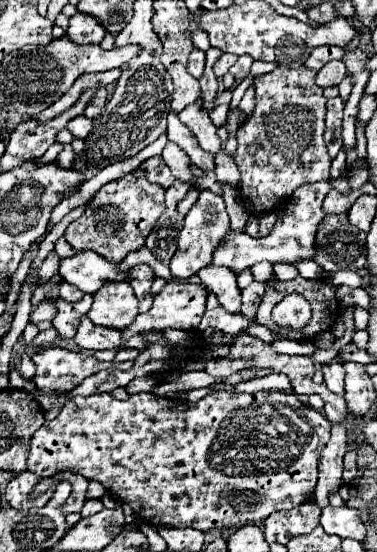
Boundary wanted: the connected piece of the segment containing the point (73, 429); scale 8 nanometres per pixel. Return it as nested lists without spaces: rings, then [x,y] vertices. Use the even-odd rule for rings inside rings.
[[[214,391],[196,403],[182,401],[182,399],[164,399],[158,395],[148,397],[148,393],[130,395],[126,401],[118,401],[110,393],[96,393],[90,397],[70,399],[62,407],[60,415],[54,421],[46,421],[34,433],[34,437],[30,441],[28,471],[32,471],[38,477],[50,477],[50,475],[56,475],[58,471],[74,471],[74,473],[84,475],[86,479],[96,479],[100,483],[106,483],[106,491],[110,495],[114,495],[118,501],[130,505],[136,519],[150,527],[158,527],[162,521],[164,527],[192,527],[202,533],[212,531],[212,529],[238,529],[248,523],[260,523],[276,511],[294,509],[312,495],[312,489],[316,487],[316,481],[318,481],[320,453],[322,453],[324,445],[330,441],[330,427],[332,427],[332,423],[320,411],[302,403],[298,395],[284,393],[284,391],[258,391],[254,395],[232,393],[232,391]]]

